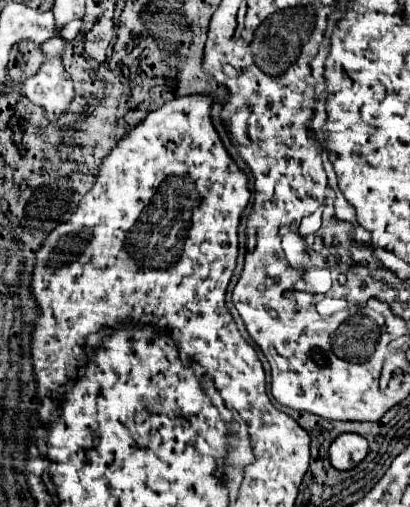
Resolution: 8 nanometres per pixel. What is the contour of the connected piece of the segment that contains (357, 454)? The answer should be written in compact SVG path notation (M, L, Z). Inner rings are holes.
M340 434L330 446L330 464L336 470L352 470L368 454L368 442L360 434Z

